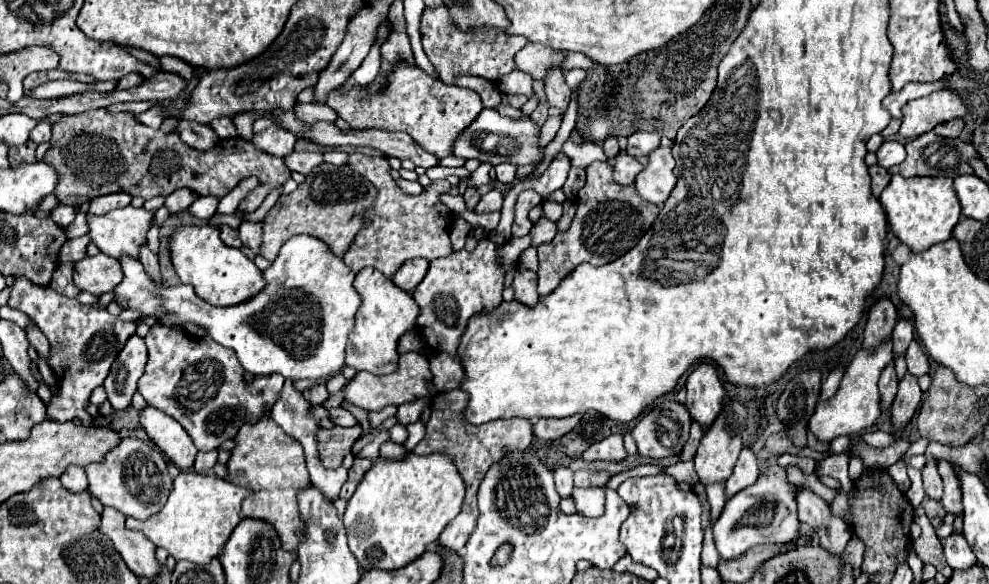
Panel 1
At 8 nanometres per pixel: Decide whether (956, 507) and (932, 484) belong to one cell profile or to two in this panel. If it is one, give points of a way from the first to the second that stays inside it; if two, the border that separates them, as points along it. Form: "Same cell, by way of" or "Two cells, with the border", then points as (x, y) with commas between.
Two cells, with the border (937, 460), (937, 470), (940, 474), (940, 477), (942, 478), (944, 488), (944, 494), (942, 495), (941, 501)

